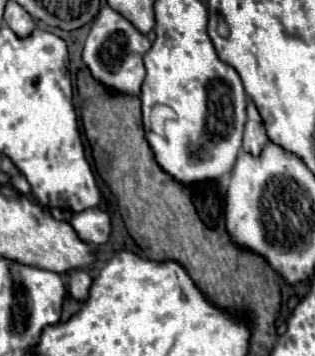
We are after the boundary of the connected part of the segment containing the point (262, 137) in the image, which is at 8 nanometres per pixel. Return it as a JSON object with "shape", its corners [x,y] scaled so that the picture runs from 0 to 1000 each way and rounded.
{"shape":[[[784,289],[784,346],[778,346],[778,379],[771,379],[771,419],[797,435],[822,435],[822,424],[848,407],[854,385],[835,357],[835,334],[810,301],[810,289]]]}

